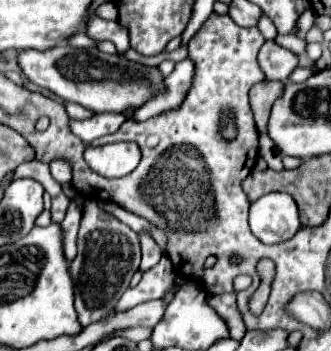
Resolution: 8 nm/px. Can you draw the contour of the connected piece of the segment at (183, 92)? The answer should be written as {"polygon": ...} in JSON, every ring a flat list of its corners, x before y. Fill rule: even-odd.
{"polygon":[[190,58,182,60,176,64,174,72,166,78,164,90,150,98,138,112,136,116,160,116,164,112,180,108,184,98,188,96,188,90,194,80,194,62]]}

